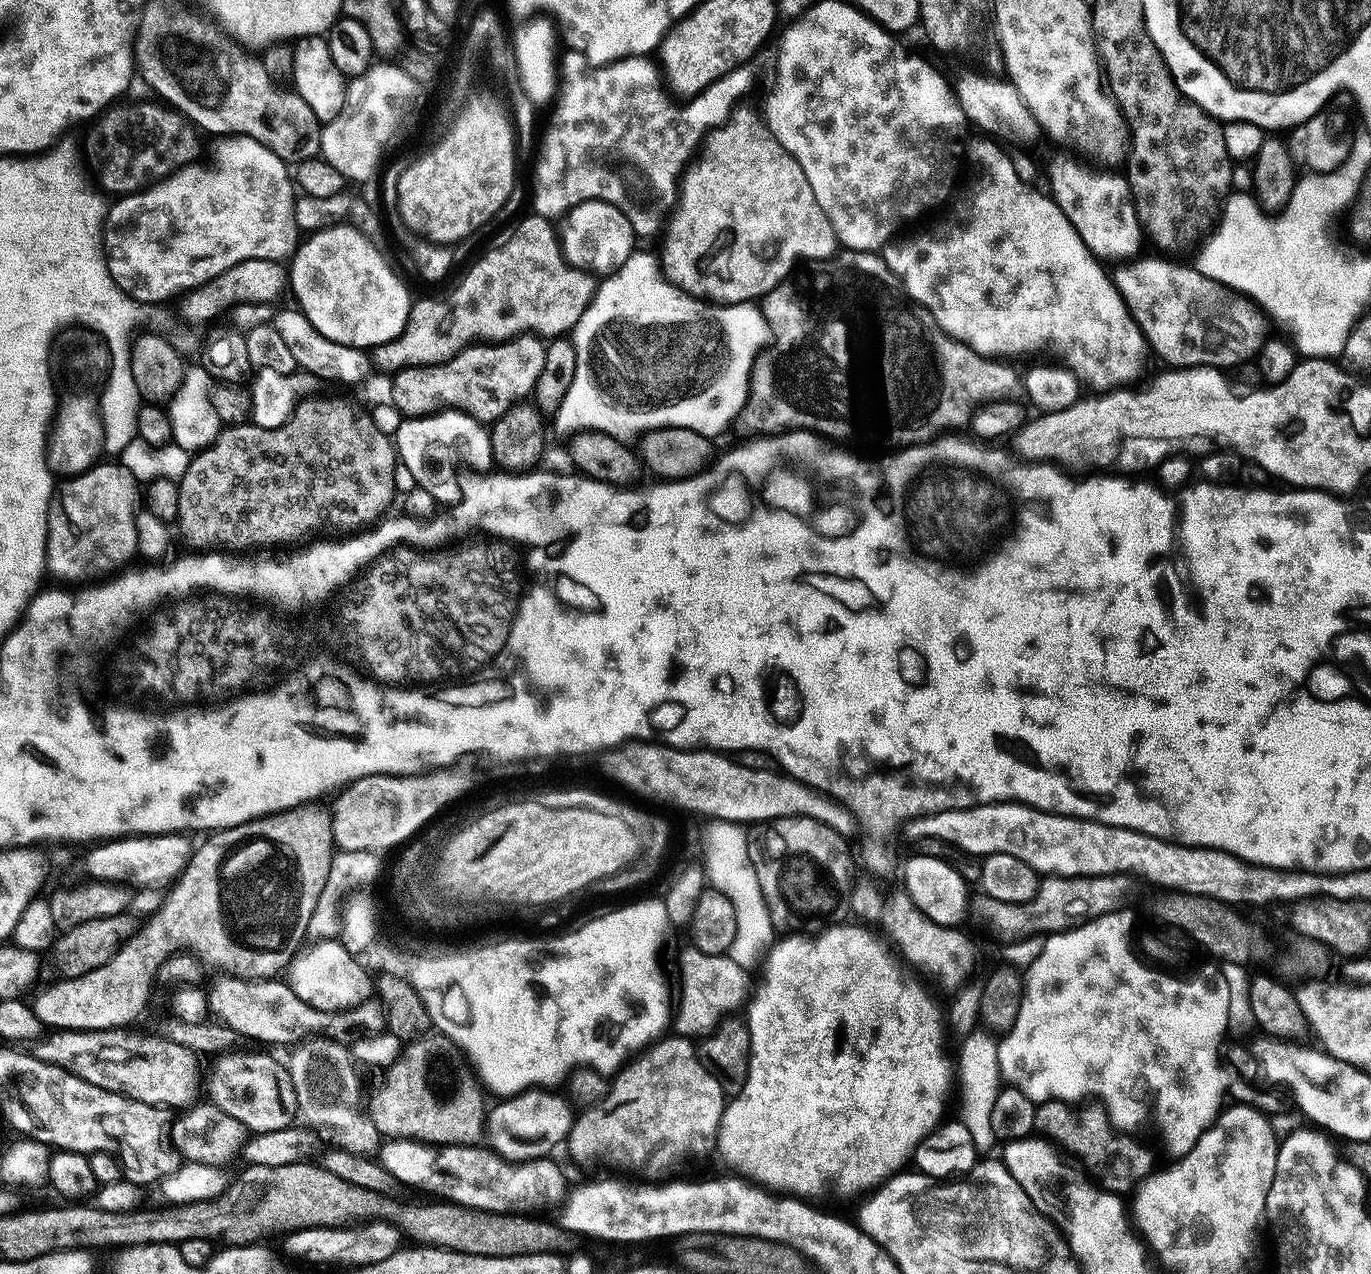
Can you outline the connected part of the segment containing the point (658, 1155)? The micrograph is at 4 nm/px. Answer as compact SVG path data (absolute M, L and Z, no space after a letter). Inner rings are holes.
M672 1034L649 1044L639 1054L633 1055L628 1063L611 1077L610 1081L609 1092L600 1101L585 1107L582 1111L584 1113L581 1116L579 1113L573 1119L572 1129L568 1131L566 1149L568 1148L569 1154L580 1163L584 1164L587 1160L596 1160L599 1156L612 1155L617 1156L620 1160L625 1160L628 1164L633 1164L636 1168L664 1168L671 1160L680 1160L683 1156L704 1156L708 1151L713 1151L716 1148L716 1135L720 1129L720 1119L724 1113L726 1097L716 1075L700 1061L697 1045L691 1039Z

